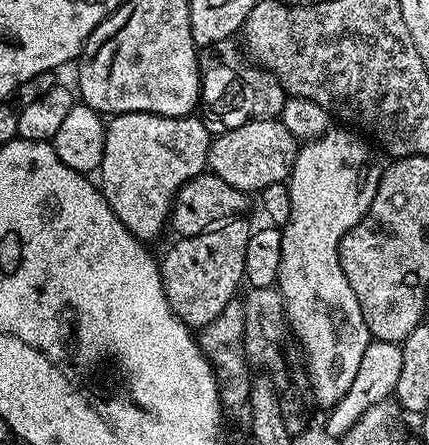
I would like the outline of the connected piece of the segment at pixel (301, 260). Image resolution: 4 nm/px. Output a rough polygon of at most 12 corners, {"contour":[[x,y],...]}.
{"contour":[[356,131],[298,147],[275,285],[314,387],[359,374],[339,262],[381,172]]}

